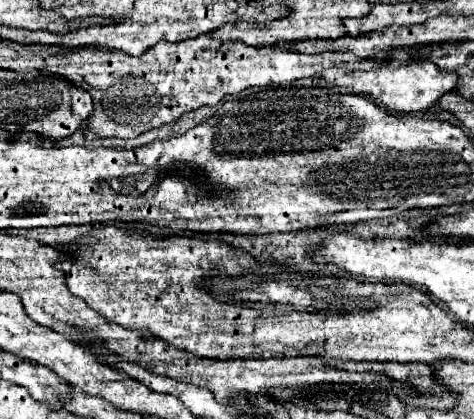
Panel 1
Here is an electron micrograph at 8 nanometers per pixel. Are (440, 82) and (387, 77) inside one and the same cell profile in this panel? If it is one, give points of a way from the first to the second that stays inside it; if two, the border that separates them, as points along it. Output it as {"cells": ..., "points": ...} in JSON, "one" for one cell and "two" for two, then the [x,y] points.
{"cells":"one","points":[[410,85]]}

